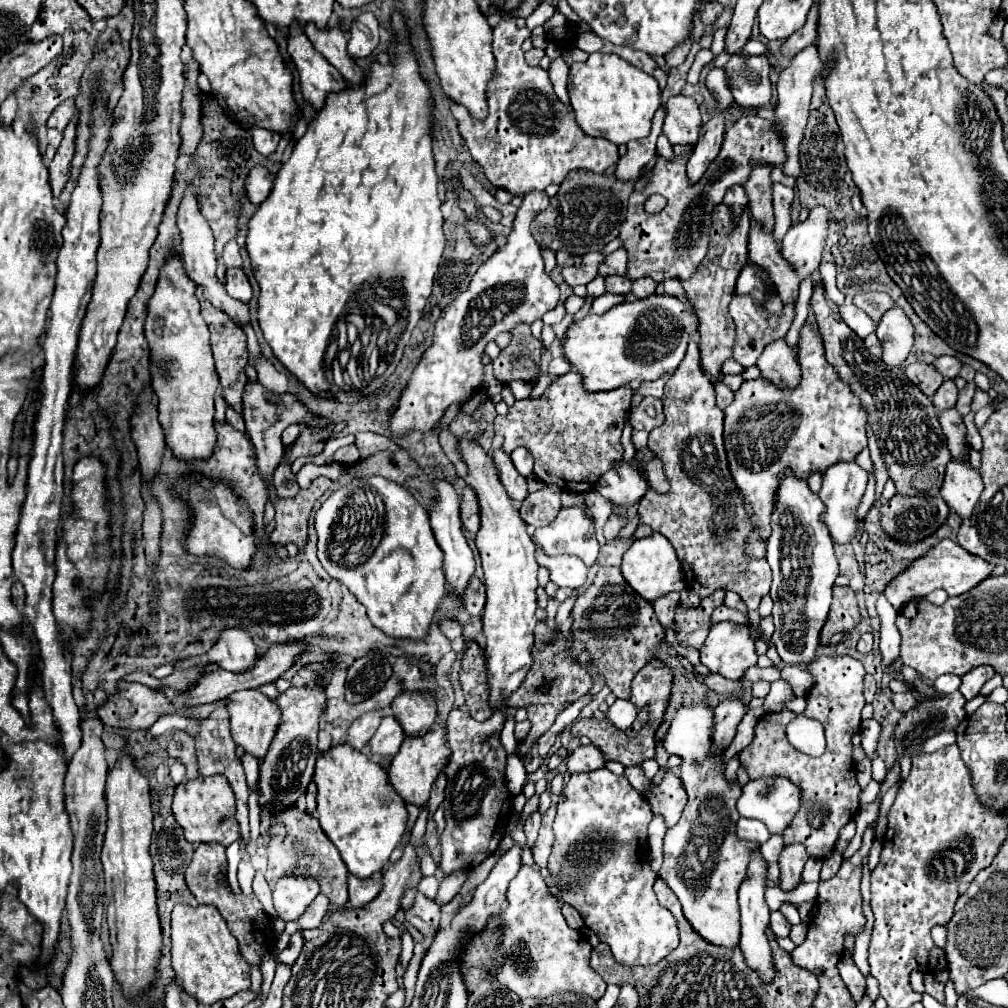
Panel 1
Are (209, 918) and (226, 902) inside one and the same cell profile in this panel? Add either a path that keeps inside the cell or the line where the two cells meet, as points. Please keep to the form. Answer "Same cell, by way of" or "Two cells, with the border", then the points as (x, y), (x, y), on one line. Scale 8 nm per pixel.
Two cells, with the border (199, 904), (212, 904), (220, 910), (223, 918), (227, 921), (230, 931), (238, 940), (243, 958), (251, 966)

